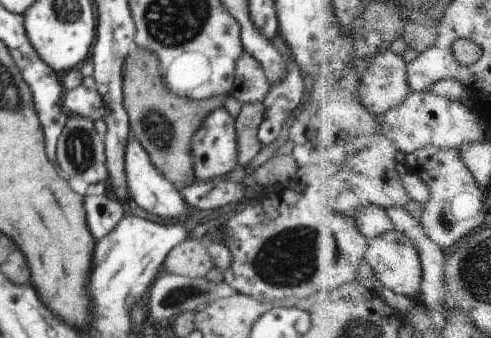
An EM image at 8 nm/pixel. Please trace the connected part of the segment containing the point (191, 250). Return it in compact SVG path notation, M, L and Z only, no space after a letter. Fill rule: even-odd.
M189 238L167 254L163 269L169 274L190 279L210 276L214 270L210 255L200 240Z

